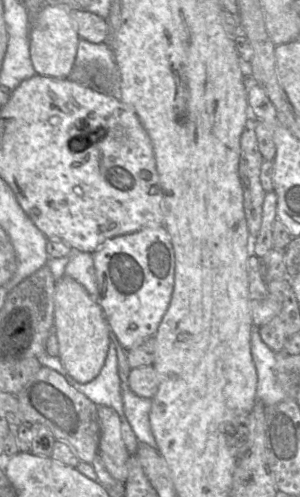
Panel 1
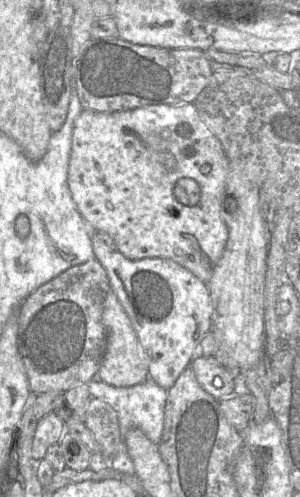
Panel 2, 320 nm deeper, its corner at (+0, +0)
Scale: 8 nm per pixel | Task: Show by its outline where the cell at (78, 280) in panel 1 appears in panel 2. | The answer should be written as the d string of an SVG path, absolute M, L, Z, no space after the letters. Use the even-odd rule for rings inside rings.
M112 290L105 299L102 320L107 330L108 343L96 378L116 387L130 387L150 379L140 353L135 332L124 309Z

